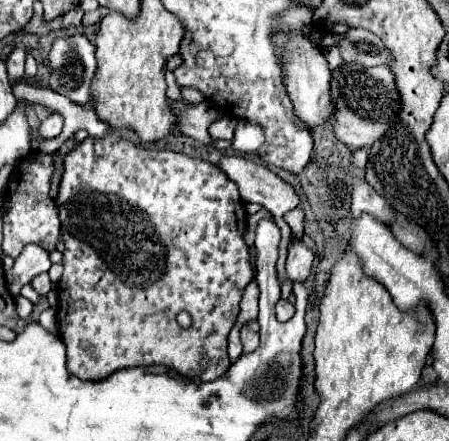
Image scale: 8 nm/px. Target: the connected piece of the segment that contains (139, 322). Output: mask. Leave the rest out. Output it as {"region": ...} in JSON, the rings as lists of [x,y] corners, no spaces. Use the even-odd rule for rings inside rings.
{"region":[[[115,135],[109,137],[87,137],[83,143],[77,143],[75,151],[71,151],[65,157],[65,173],[59,185],[59,219],[61,219],[61,239],[65,243],[63,251],[63,277],[57,285],[59,293],[59,305],[57,305],[57,323],[59,323],[59,335],[61,341],[67,347],[67,371],[73,373],[79,379],[105,379],[107,375],[115,373],[123,367],[135,367],[135,365],[167,365],[175,369],[179,375],[185,375],[189,379],[205,373],[205,381],[215,381],[221,377],[231,361],[227,355],[227,335],[231,327],[237,321],[239,315],[239,301],[243,295],[243,289],[253,279],[253,267],[249,261],[249,247],[245,245],[243,233],[247,231],[247,211],[243,207],[241,195],[237,191],[237,185],[225,177],[225,173],[203,159],[193,159],[183,153],[173,151],[157,151],[157,149],[139,149],[133,143],[119,139]],[[177,311],[187,311],[191,315],[191,327],[183,329],[175,315]]]}

